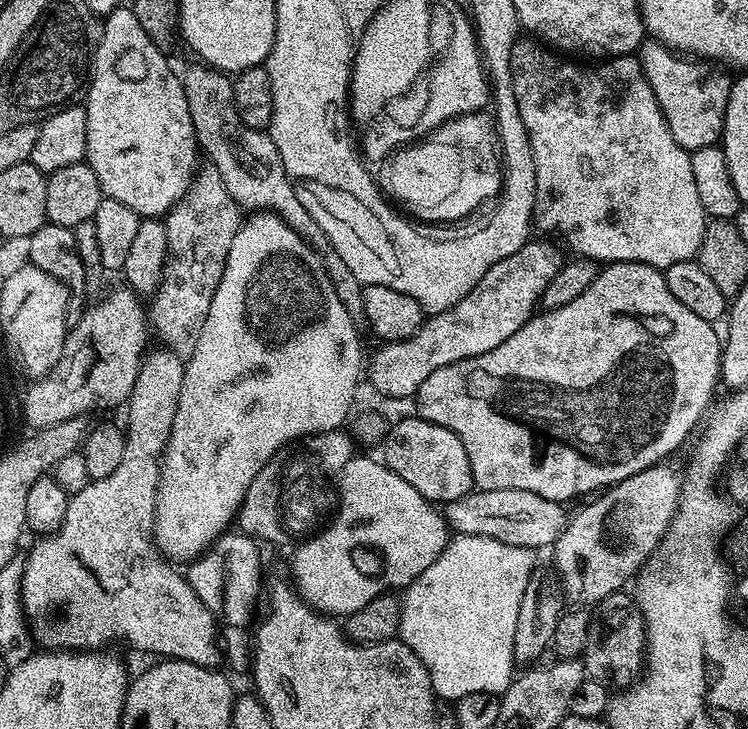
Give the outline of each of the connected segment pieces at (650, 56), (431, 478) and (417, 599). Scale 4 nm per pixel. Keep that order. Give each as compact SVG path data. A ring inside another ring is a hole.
M651 38L645 39L638 49L642 74L656 92L656 101L670 126L670 134L678 146L687 152L716 144L724 135L726 102L732 89L732 80L723 67L703 58L673 52L672 49Z
M409 414L405 420L400 420L393 428L391 425L387 429L382 441L383 448L383 463L387 464L390 470L394 470L398 478L410 482L410 486L414 486L418 494L437 505L449 504L451 500L462 498L473 491L470 458L466 458L466 446L462 446L462 438L446 430L446 426L438 426L434 422Z
M456 534L442 554L403 589L399 639L418 654L441 701L455 702L466 694L483 692L504 694L511 689L518 668L514 630L522 594L538 568L536 556L533 549L506 546L494 538Z

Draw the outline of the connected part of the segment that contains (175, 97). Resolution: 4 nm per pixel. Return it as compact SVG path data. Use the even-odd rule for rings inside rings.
M121 6L109 12L102 20L104 29L102 38L96 47L96 53L92 55L92 67L90 69L90 79L86 84L86 93L88 92L88 104L84 108L86 114L86 162L94 170L94 174L100 183L100 189L105 197L114 202L122 202L122 206L130 206L142 218L164 218L172 211L173 206L188 193L188 188L192 184L192 179L198 171L196 164L196 152L198 156L198 145L196 143L196 131L190 118L190 106L186 106L186 94L184 93L184 81L168 65L169 57L161 48L154 46L150 42L150 34L142 30L142 22L132 12L131 7Z

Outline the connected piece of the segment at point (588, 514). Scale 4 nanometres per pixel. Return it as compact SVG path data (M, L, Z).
M661 462L589 499L589 504L565 523L564 533L551 549L563 599L572 606L581 602L596 606L615 597L616 591L653 559L676 514L681 491L681 469L672 462Z

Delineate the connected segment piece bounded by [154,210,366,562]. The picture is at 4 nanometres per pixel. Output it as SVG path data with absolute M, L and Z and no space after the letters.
M256 210L252 216L241 223L238 234L234 234L234 242L230 242L230 254L226 258L226 266L222 278L218 282L218 290L214 290L214 298L210 306L210 314L200 331L198 342L192 355L187 357L182 378L182 394L178 394L178 410L174 414L174 426L168 435L168 447L165 448L160 466L160 485L156 491L156 531L154 539L157 548L169 561L184 560L191 562L208 552L217 539L229 531L230 525L237 519L244 495L254 481L255 475L266 466L271 459L278 456L279 448L287 446L291 440L303 441L305 438L339 429L352 408L352 399L356 396L356 387L362 384L362 365L366 356L360 353L360 332L357 321L346 310L342 298L338 298L338 290L318 254L308 241L302 239L281 216L275 212Z

